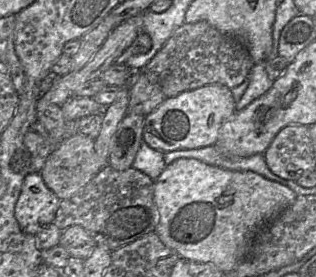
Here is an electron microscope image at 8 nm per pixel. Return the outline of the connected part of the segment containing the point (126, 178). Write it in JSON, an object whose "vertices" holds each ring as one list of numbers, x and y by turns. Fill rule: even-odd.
{"vertices":[[107,165,73,197,60,201,53,223,62,231,70,226,81,226,93,236,97,245,110,250,119,249,155,232,159,222,159,211,154,202,154,184,155,180,134,167,117,171]]}

